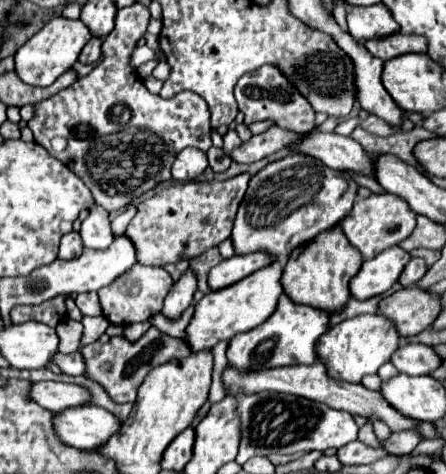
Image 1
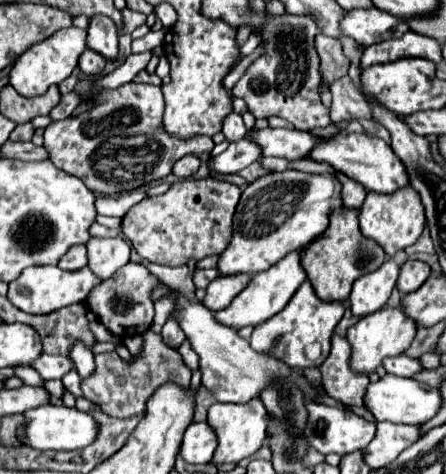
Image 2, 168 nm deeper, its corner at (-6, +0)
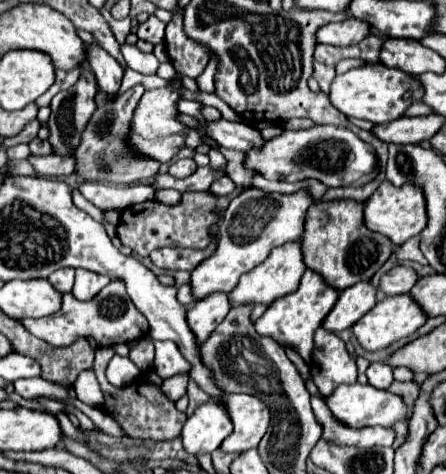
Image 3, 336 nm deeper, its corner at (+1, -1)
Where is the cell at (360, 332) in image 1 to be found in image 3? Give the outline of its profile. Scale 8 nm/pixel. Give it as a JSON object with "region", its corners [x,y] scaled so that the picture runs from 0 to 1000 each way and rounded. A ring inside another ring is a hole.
{"region":[[[883,622],[883,627],[865,627],[852,639],[843,639],[834,656],[825,656],[807,677],[794,681],[789,698],[816,741],[852,741],[852,736],[865,736],[879,724],[933,703],[933,694],[951,677],[955,677],[951,656],[924,635],[919,622]]]}

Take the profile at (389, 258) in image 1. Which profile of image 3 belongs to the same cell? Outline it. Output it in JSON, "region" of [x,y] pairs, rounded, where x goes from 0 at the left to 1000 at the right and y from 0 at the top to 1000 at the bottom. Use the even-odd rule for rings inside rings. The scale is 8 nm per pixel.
{"region":[[[807,593],[771,614],[735,669],[726,673],[726,694],[753,703],[789,690],[812,665],[821,665],[843,643],[843,605],[830,593]]]}

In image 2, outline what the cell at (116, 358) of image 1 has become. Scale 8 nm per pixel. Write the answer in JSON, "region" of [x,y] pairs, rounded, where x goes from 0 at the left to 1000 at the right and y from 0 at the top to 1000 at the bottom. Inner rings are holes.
{"region":[[[330,696],[321,705],[321,717],[325,717],[321,743],[307,755],[298,755],[298,764],[276,764],[262,751],[262,743],[213,747],[217,776],[209,793],[186,802],[182,819],[191,840],[217,852],[231,869],[240,869],[240,878],[258,878],[258,882],[321,878],[334,835],[343,835],[343,827],[370,806],[388,806],[388,810],[406,810],[410,819],[424,819],[428,781],[410,768],[401,743],[388,734],[374,734],[361,709],[348,705],[343,696]]]}

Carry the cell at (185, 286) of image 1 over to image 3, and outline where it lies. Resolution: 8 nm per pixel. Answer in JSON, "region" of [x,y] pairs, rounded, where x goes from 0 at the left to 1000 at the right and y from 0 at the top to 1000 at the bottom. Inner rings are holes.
{"region":[[[345,719],[350,728],[350,757],[345,757],[345,787],[363,800],[386,795],[395,787],[422,787],[422,762],[404,753],[390,719]]]}

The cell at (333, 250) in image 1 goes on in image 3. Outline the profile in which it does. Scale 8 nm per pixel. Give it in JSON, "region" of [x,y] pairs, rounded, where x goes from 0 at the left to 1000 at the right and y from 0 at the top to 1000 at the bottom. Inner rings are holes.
{"region":[[[713,424],[686,454],[686,487],[677,500],[682,555],[758,614],[834,589],[879,534],[879,513],[861,496],[821,483],[812,441],[812,428],[798,424]]]}

